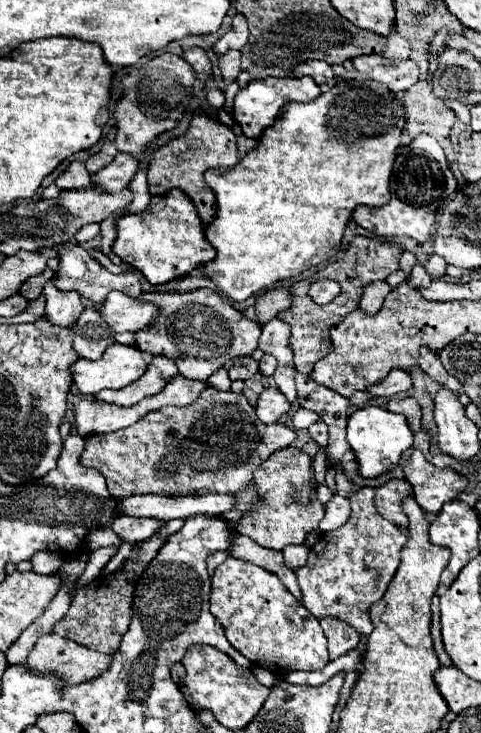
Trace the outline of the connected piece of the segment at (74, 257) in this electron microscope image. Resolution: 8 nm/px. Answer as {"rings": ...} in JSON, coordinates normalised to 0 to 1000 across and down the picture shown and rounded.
{"rings":[[[168,334],[123,337],[123,370],[114,375],[114,392],[127,397],[160,397],[202,416],[214,416],[222,400],[235,394],[256,397],[256,400],[272,400],[281,405],[293,400],[293,386],[289,386],[285,375],[235,375],[235,372],[227,372]]]}

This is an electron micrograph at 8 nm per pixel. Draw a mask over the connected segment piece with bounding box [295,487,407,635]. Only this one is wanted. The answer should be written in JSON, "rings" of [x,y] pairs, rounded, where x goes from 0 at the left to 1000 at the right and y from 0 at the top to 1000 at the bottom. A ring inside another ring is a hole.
{"rings":[[[755,664],[751,673],[734,673],[721,714],[696,724],[672,727],[647,746],[638,771],[613,779],[630,809],[630,825],[659,844],[696,842],[721,847],[721,853],[730,853],[742,864],[767,866],[775,861],[767,828],[788,820],[809,801],[830,774],[830,752],[842,738],[846,730],[784,700],[771,664]]]}

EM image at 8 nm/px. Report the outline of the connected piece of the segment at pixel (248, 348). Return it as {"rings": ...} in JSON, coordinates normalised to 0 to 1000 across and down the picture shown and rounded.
{"rings":[[[439,394],[360,397],[360,400],[293,400],[289,408],[322,411],[331,430],[322,441],[281,457],[285,473],[314,484],[356,487],[372,509],[389,517],[435,517],[451,503],[468,501],[468,492],[484,492],[522,484],[534,476],[543,443],[501,430],[472,408]]]}

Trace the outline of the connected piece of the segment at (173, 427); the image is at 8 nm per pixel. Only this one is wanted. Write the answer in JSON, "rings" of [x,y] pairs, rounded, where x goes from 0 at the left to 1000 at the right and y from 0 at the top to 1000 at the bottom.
{"rings":[[[430,528],[389,555],[339,555],[297,566],[281,580],[210,593],[181,593],[168,618],[168,634],[214,645],[235,678],[272,678],[289,673],[322,675],[430,675],[430,673],[497,673],[526,659],[530,640],[572,615],[601,610],[617,599],[617,588],[588,580],[551,580],[538,574],[530,555],[505,536],[455,533]]]}

